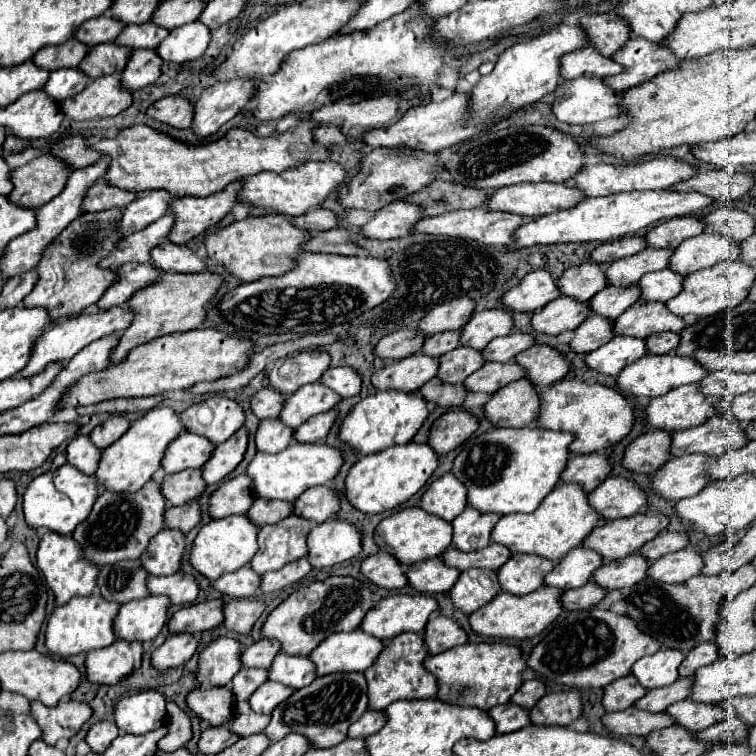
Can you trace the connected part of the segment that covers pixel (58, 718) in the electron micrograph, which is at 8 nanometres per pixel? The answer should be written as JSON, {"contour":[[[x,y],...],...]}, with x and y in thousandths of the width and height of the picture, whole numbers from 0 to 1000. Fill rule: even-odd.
{"contour":[[[82,926],[71,937],[58,934],[56,929],[42,929],[40,944],[56,966],[56,979],[71,987],[79,976],[95,976],[106,966],[106,960],[119,950],[122,939],[111,929]]]}

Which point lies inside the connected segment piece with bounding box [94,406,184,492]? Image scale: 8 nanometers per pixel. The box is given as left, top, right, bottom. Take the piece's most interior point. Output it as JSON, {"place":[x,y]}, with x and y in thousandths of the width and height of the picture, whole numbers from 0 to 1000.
{"place":[168,615]}

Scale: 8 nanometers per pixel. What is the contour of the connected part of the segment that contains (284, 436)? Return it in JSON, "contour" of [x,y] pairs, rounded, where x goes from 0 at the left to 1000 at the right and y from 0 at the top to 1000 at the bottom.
{"contour":[[[347,556],[339,569],[339,595],[365,601],[386,585],[389,569],[376,563],[370,556]]]}

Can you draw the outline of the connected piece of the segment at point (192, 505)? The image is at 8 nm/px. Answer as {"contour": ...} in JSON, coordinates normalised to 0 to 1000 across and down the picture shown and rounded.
{"contour":[[[259,661],[243,667],[243,669],[233,669],[233,672],[222,672],[220,675],[220,698],[228,701],[238,701],[238,704],[251,704],[259,693],[265,690],[265,669]]]}

